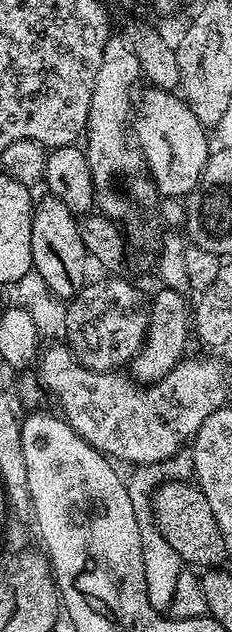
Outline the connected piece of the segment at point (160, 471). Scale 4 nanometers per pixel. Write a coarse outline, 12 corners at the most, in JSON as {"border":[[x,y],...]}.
{"border":[[178,454],[134,467],[127,487],[143,542],[147,598],[169,610],[183,561],[152,519],[153,494],[189,480]]}

